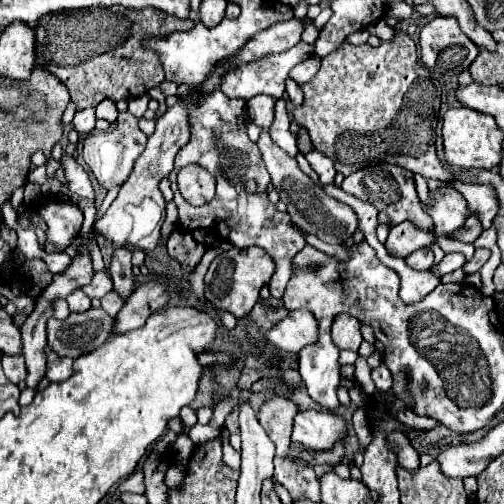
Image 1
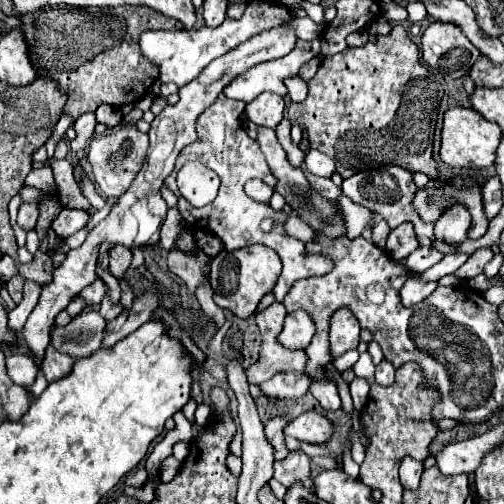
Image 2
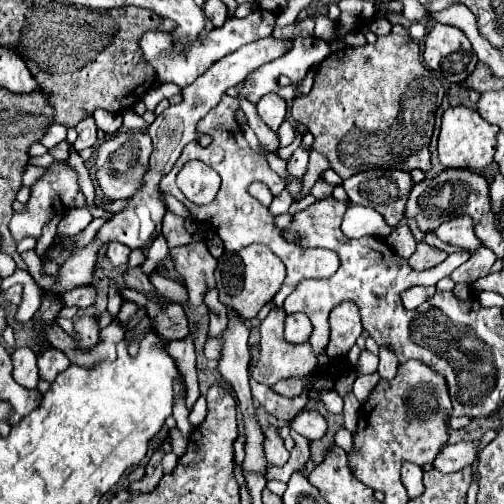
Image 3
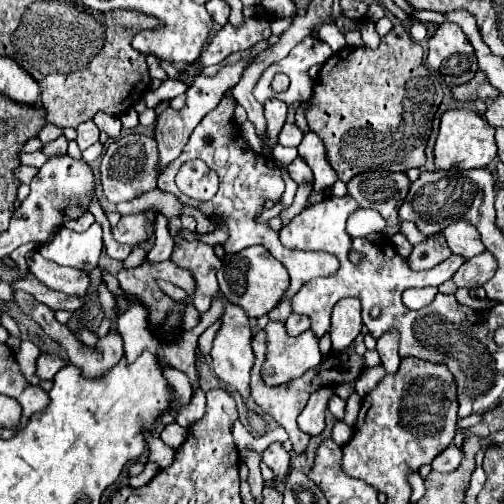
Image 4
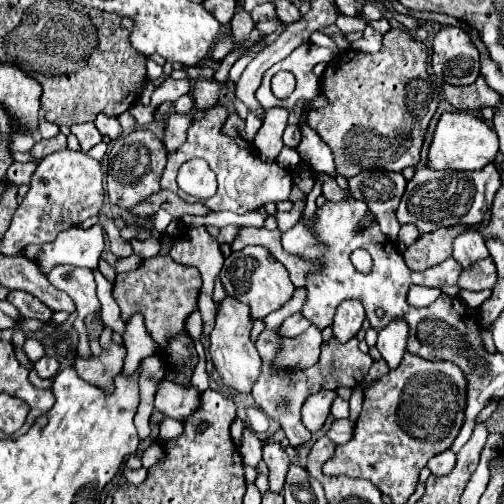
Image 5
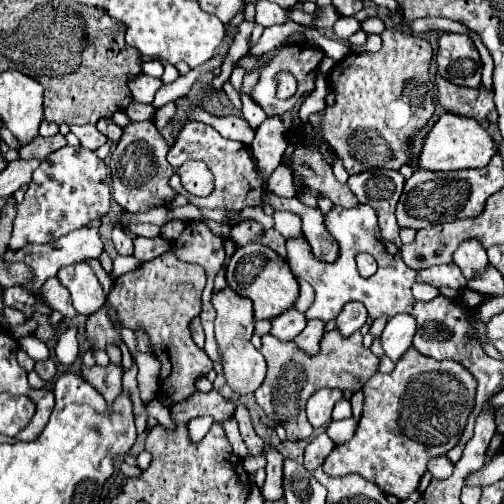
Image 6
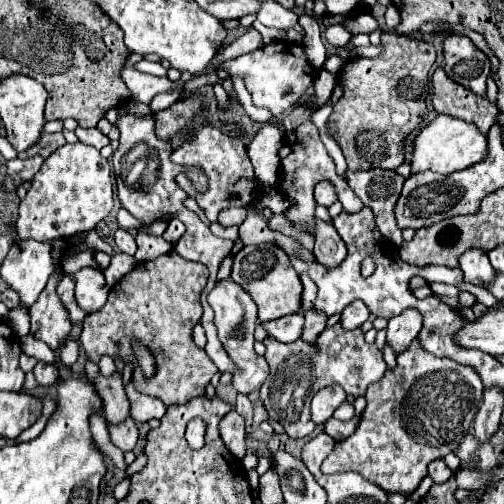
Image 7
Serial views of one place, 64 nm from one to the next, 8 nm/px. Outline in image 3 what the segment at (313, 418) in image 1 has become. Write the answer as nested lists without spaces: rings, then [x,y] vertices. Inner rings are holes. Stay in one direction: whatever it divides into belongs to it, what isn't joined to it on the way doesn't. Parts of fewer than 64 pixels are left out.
[[[304,410],[292,420],[292,424],[286,425],[280,429],[280,436],[286,439],[290,430],[296,430],[298,434],[306,436],[308,440],[318,440],[326,434],[326,420],[318,410]]]

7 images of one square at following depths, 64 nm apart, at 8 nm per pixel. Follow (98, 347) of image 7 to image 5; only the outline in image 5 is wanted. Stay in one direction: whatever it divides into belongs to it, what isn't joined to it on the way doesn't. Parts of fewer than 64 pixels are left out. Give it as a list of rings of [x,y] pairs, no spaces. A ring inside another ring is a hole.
[[[170,254],[144,260],[136,270],[116,276],[112,296],[120,306],[122,320],[128,322],[134,314],[144,316],[144,324],[152,340],[158,344],[158,356],[166,362],[166,368],[176,374],[192,376],[198,364],[194,340],[186,332],[186,318],[196,312],[196,296],[200,294],[200,272],[192,266],[176,264]]]

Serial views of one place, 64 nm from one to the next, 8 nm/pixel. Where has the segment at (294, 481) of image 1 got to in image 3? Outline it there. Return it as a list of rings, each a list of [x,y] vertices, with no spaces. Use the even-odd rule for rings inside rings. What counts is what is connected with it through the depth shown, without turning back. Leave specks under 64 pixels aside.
[[[290,430],[290,436],[292,440],[296,442],[296,446],[292,448],[290,452],[290,460],[282,466],[282,468],[274,468],[274,466],[269,465],[266,468],[265,478],[269,480],[280,480],[280,482],[288,482],[290,476],[298,470],[302,470],[302,466],[306,464],[308,456],[310,456],[310,450],[308,450],[308,440],[304,440],[304,436],[296,434]]]

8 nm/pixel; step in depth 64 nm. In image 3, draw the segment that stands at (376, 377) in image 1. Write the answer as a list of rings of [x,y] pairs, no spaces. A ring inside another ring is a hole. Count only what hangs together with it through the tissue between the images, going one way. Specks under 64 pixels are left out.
[[[380,346],[380,364],[378,364],[378,374],[382,380],[392,380],[396,376],[396,370],[398,370],[398,360],[396,356],[392,356],[392,350],[390,348],[384,348]]]

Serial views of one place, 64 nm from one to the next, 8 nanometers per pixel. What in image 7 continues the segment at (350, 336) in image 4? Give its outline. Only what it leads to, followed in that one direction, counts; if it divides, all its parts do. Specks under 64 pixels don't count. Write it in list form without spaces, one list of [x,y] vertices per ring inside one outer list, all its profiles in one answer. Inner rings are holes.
[[[356,300],[343,310],[340,323],[345,330],[354,330],[354,328],[362,326],[368,320],[368,316],[370,316],[368,306],[362,300]]]

